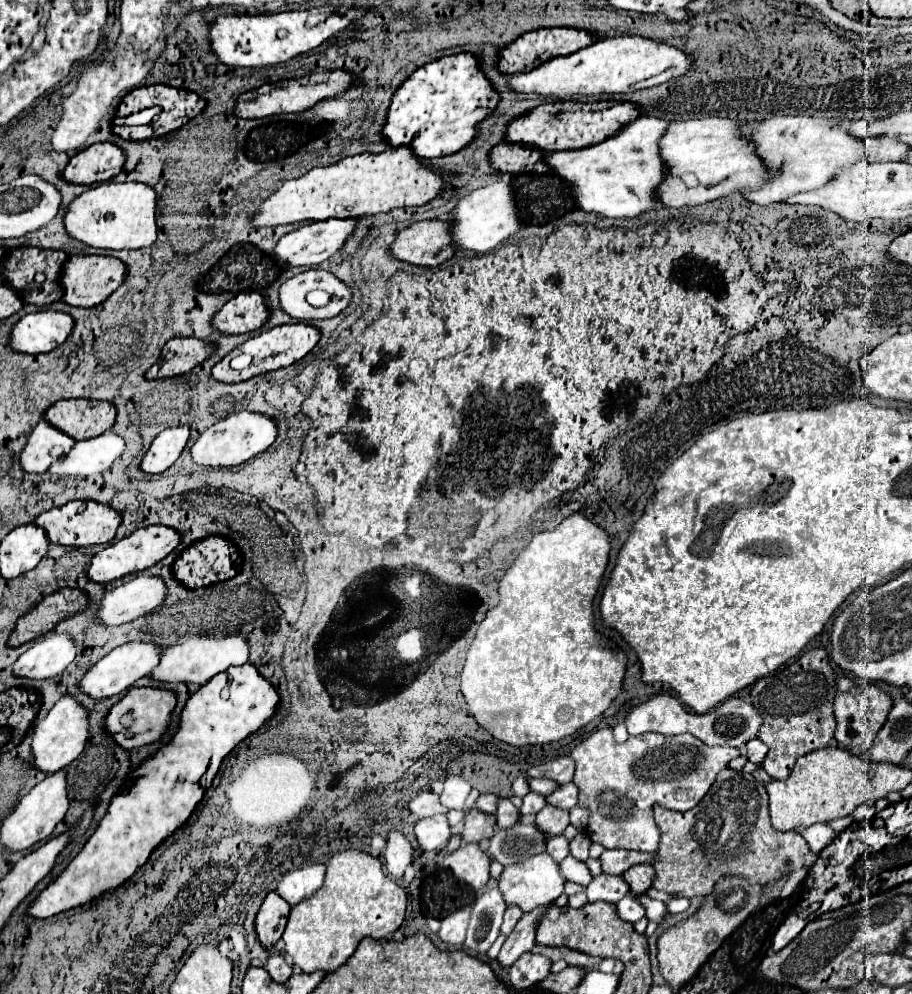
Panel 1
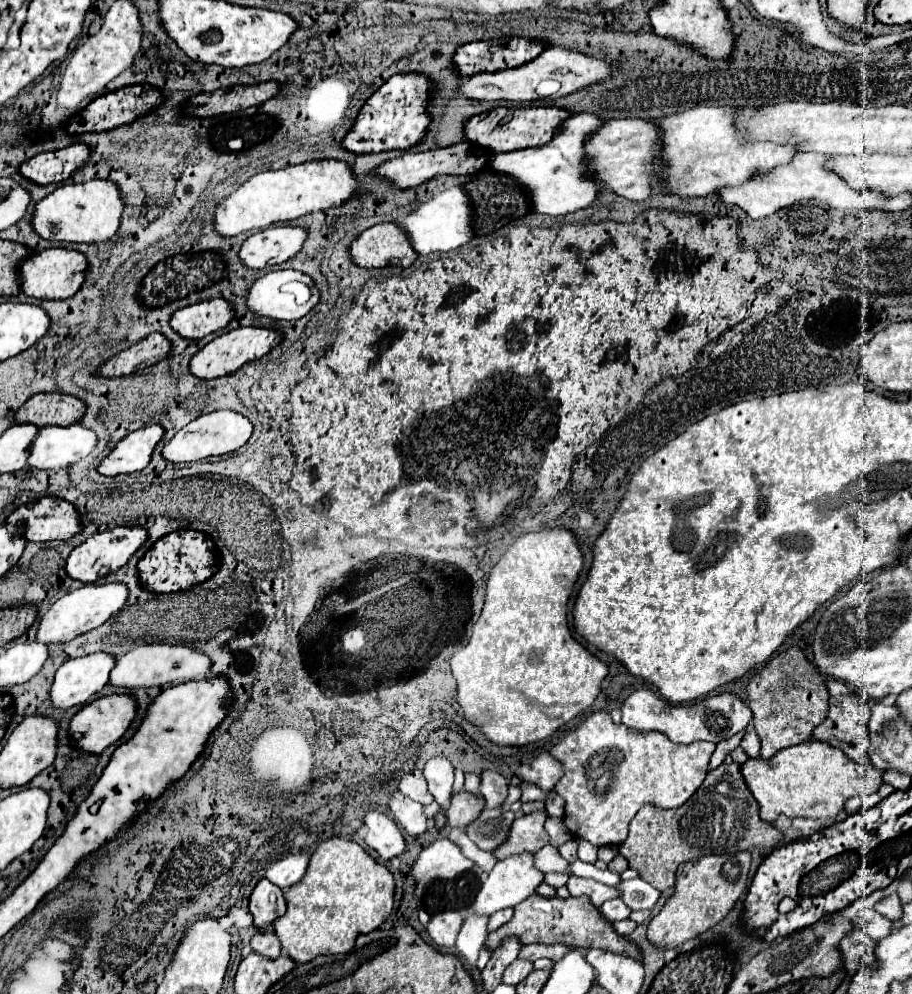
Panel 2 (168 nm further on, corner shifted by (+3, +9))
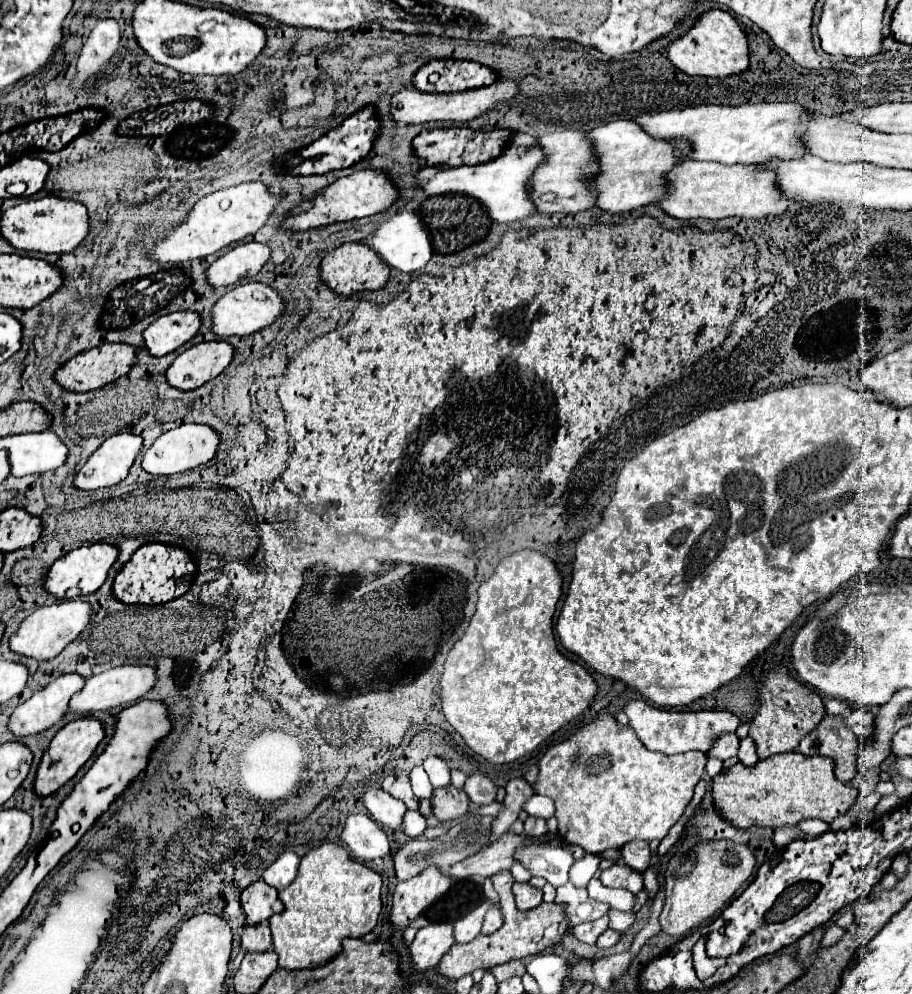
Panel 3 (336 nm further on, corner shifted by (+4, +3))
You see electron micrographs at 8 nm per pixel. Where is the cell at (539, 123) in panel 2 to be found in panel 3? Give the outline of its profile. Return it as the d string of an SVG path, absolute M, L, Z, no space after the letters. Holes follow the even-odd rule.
M450 127L450 129L432 129L422 131L412 139L412 155L418 161L424 161L426 167L462 167L462 165L480 165L484 161L492 161L498 157L506 145L506 137L510 131L494 129L494 131L474 131L468 127Z

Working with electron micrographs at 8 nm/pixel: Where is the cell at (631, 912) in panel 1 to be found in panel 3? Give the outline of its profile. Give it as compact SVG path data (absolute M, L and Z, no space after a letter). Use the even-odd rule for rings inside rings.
M604 915L604 917L600 917L600 919L596 919L596 921L576 925L576 927L572 929L572 935L574 935L578 941L584 941L584 943L594 945L596 939L598 939L598 935L600 935L602 931L606 931L606 929L608 929L608 917Z

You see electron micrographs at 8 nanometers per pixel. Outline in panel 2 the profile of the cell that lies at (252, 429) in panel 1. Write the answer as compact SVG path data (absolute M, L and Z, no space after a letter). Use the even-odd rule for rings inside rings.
M213 411L213 413L197 417L195 421L185 425L171 441L167 441L163 447L163 457L173 463L219 457L219 455L233 453L239 447L243 447L251 435L253 435L253 423L245 415L235 413L235 411Z

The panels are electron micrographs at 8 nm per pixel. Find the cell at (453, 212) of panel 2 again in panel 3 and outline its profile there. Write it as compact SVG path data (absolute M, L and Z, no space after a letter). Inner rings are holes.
M404 211L404 213L390 217L388 221L380 223L376 227L376 231L366 239L366 243L388 267L398 269L402 273L412 273L412 271L422 269L430 261L430 257L434 255L430 233L428 233L418 211L410 211L410 213Z

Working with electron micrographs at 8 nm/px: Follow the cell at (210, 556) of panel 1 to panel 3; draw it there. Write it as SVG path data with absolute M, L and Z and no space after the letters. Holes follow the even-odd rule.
M148 543L142 545L130 561L118 571L112 583L112 595L128 605L158 605L172 601L188 591L194 581L196 563L186 549L164 545L164 543Z

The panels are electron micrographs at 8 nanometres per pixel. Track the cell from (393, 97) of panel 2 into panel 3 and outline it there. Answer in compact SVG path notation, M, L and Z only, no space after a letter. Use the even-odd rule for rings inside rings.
M364 107L358 113L346 117L338 127L330 129L328 133L324 133L322 137L318 137L310 145L302 147L294 153L278 157L276 163L288 175L324 175L328 171L346 169L350 165L354 165L356 161L360 161L362 157L366 157L366 153L372 149L372 143L374 143L376 135L378 135L376 111L374 111L374 107Z

